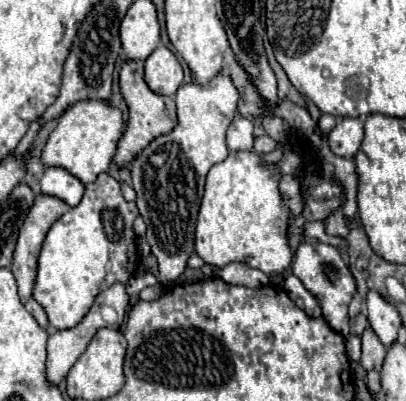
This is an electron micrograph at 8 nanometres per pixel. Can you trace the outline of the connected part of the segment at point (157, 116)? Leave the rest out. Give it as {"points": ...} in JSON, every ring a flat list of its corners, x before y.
{"points":[[126,60,120,66,120,92,124,96,124,102,128,106,128,120,126,120,126,130,118,142,118,150,114,156,114,162,118,168,128,166,138,152,142,152,156,136,168,134,176,126,176,104,174,98,170,96,160,96,154,94,148,84,144,82,144,66,142,62]]}

